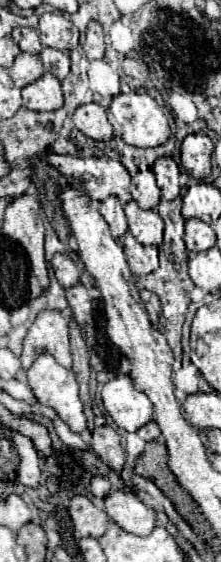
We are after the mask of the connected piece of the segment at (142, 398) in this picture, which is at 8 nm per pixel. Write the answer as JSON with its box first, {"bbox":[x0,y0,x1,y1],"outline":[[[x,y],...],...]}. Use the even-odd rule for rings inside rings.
{"bbox":[101,375,153,460],"outline":[[[117,375],[115,379],[111,379],[103,387],[101,397],[107,413],[115,421],[113,429],[119,435],[123,453],[134,453],[136,460],[145,447],[145,443],[140,443],[137,429],[153,419],[151,401],[145,393],[133,387],[133,379],[129,375]]]}

